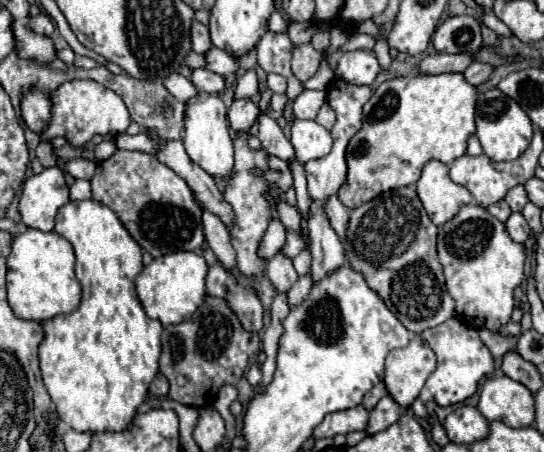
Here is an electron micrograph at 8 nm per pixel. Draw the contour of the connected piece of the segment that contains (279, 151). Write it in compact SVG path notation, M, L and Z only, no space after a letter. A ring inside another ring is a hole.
M267 114L259 116L259 136L257 138L261 140L261 144L267 152L271 152L283 160L291 160L295 154L291 142L285 138L279 124Z

